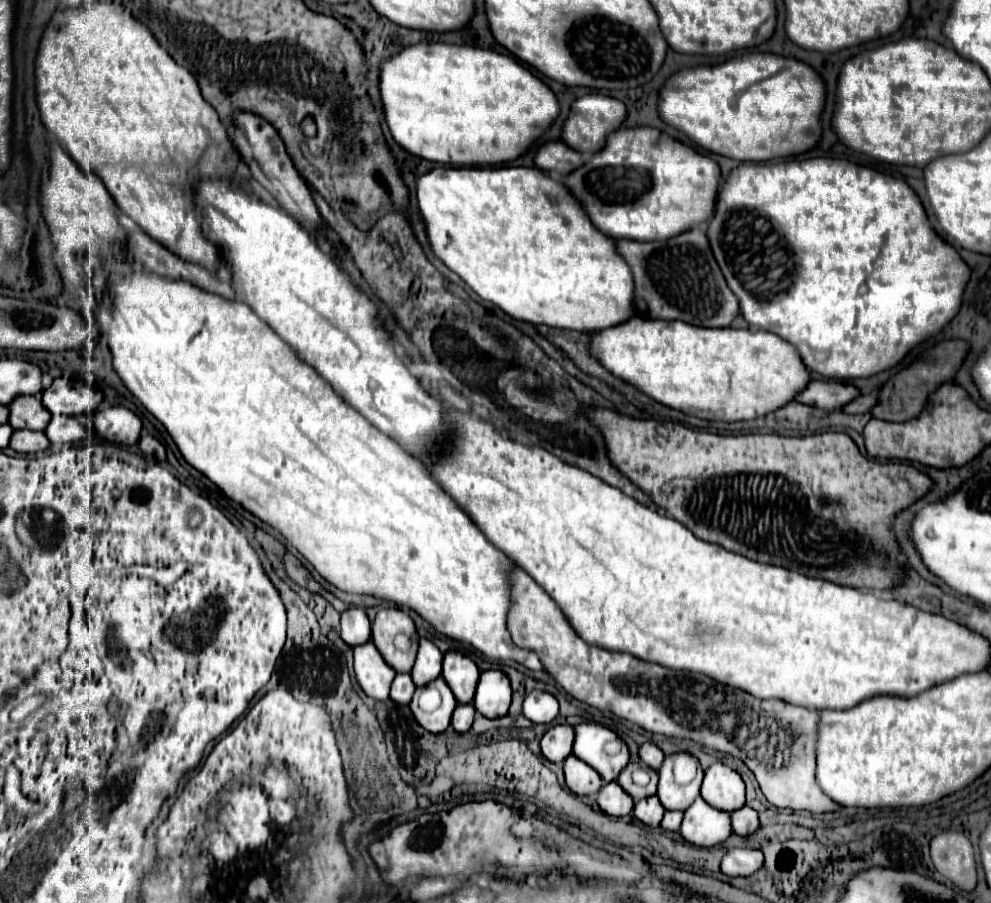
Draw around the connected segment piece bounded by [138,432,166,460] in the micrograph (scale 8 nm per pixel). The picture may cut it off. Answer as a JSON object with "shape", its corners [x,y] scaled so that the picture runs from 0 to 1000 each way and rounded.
{"shape":[[[143,478],[141,489],[139,489],[139,496],[141,496],[145,503],[153,503],[153,505],[157,505],[159,509],[165,509],[165,505],[168,505],[165,494],[163,494],[155,483],[151,483],[149,478]]]}

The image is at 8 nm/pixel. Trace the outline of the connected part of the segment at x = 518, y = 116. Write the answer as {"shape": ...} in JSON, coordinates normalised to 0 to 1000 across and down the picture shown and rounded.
{"shape":[[[422,47],[392,62],[383,71],[381,100],[396,153],[418,173],[454,184],[505,182],[519,177],[565,124],[557,100],[521,66],[498,55],[448,47]]]}

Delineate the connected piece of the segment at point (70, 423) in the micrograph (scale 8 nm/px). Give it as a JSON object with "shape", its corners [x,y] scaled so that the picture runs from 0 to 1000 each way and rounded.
{"shape":[[[52,461],[44,481],[48,483],[50,492],[54,496],[63,496],[63,492],[75,492],[81,487],[87,487],[93,483],[91,472],[87,472],[87,463],[85,461]]]}

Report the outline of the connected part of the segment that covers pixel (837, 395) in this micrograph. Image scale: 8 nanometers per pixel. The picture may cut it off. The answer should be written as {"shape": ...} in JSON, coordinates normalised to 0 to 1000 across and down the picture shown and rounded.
{"shape":[[[817,421],[811,432],[803,436],[801,443],[809,447],[817,447],[831,454],[846,454],[854,445],[858,445],[866,432],[858,423],[848,421]]]}

